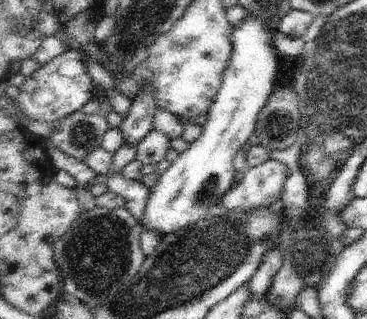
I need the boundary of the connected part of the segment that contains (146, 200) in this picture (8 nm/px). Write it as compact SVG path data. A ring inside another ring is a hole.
M117 173L108 174L108 181L111 190L116 190L118 194L128 198L128 208L134 213L134 216L142 223L146 212L148 212L148 204L150 204L150 196L152 189L145 186L138 180L126 178L124 174Z

